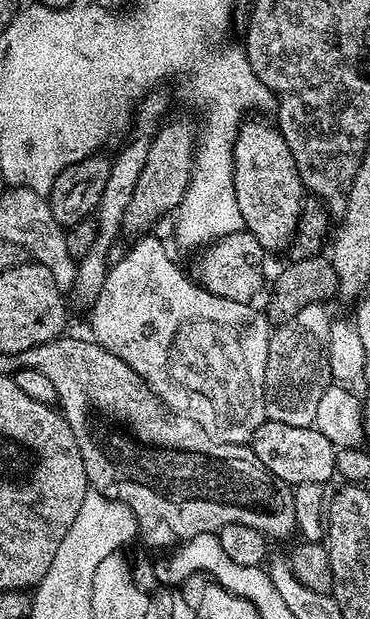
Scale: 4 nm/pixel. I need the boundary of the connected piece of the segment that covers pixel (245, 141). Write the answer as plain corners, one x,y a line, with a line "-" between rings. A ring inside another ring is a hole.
250,116
242,123
234,141
234,187
243,227
256,236
263,251
282,250
295,241
304,199
302,177
282,131
273,121

